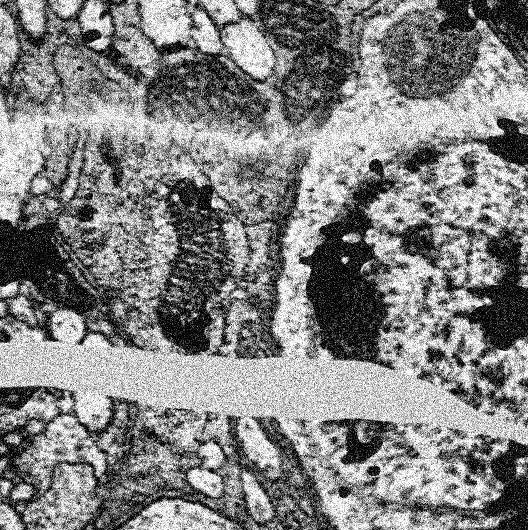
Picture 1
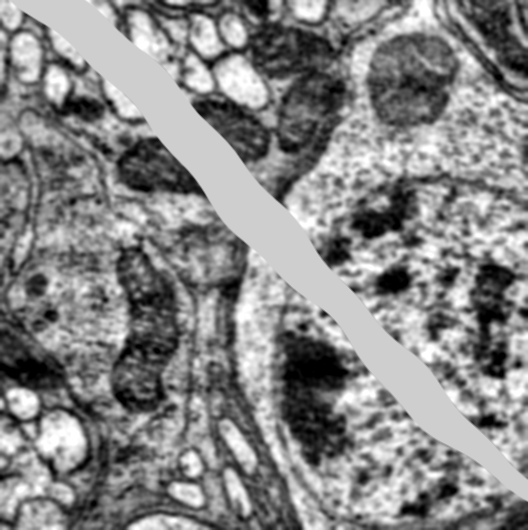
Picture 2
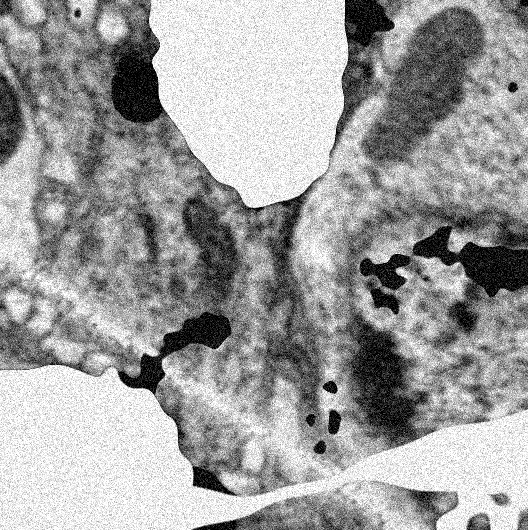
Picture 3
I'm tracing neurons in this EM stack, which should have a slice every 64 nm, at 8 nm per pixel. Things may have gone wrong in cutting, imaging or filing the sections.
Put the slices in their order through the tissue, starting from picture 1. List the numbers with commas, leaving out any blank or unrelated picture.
1, 2, 3

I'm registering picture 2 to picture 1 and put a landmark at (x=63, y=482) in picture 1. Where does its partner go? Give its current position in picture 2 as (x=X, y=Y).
(x=28, y=521)

